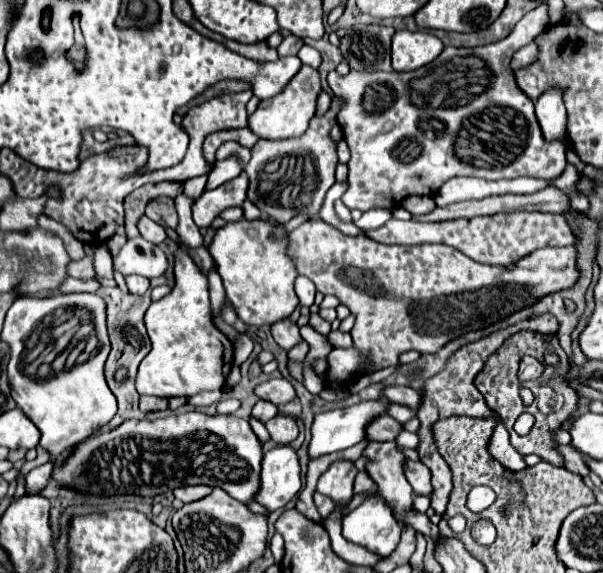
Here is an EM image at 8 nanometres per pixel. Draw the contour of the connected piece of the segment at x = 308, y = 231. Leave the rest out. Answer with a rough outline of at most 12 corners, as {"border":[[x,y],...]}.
{"border":[[320,218],[288,256],[356,316],[328,354],[434,354],[580,280],[578,250],[482,266],[454,246],[382,244]]}

